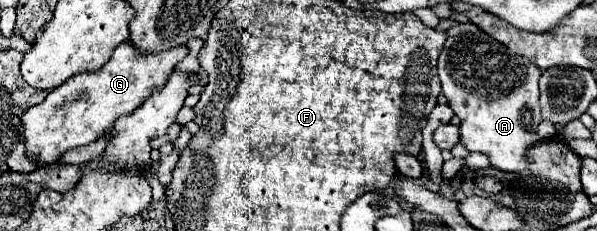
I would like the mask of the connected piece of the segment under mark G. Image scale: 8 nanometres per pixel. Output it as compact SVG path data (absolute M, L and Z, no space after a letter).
M122 42L98 72L86 72L68 78L68 82L52 90L40 104L22 114L28 160L36 162L38 168L54 166L60 164L64 152L96 142L100 136L112 130L120 116L132 114L132 110L136 110L148 98L154 86L164 86L168 74L178 62L182 62L186 54L186 46L178 46L168 52L144 56L132 42Z

